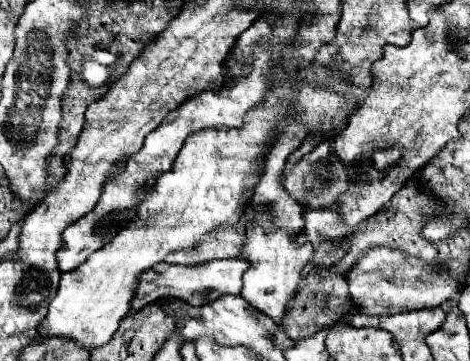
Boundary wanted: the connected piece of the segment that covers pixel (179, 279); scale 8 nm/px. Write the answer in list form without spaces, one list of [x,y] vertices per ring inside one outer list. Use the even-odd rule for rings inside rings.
[[[223,259],[223,261],[209,261],[203,265],[187,267],[187,265],[169,265],[169,263],[157,263],[157,267],[151,267],[141,275],[141,287],[137,287],[137,299],[133,299],[131,311],[137,313],[145,305],[161,299],[161,297],[175,297],[189,305],[203,305],[213,299],[219,299],[223,295],[239,295],[241,293],[241,277],[249,263],[245,259]]]

